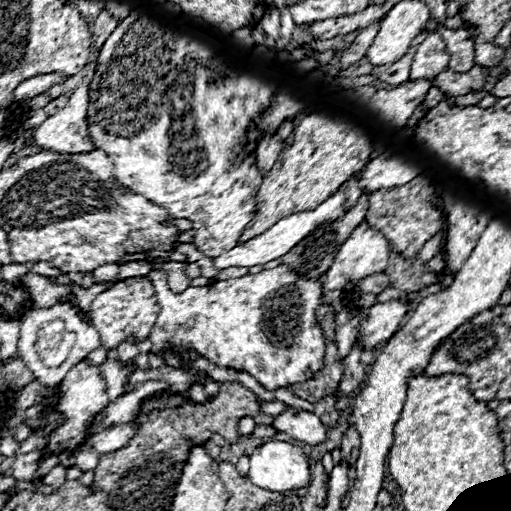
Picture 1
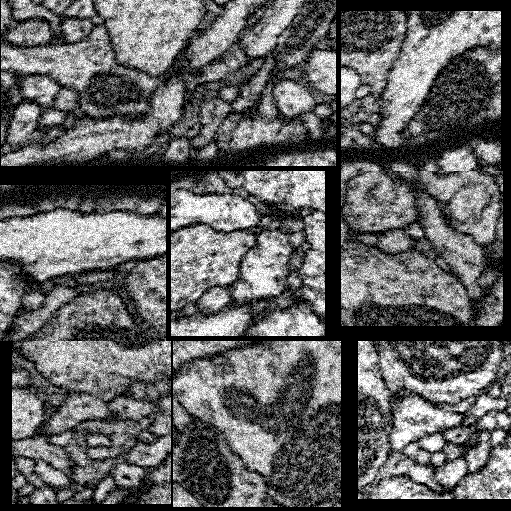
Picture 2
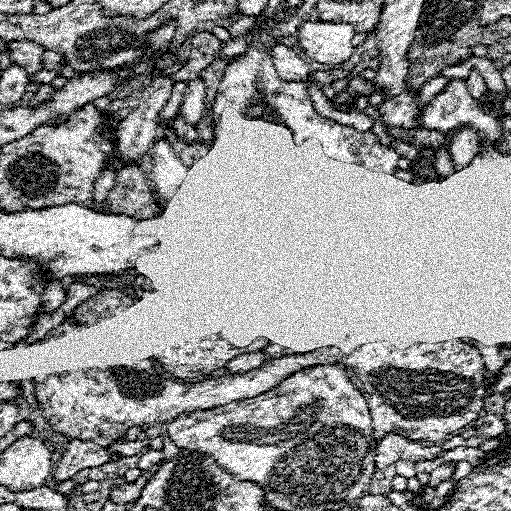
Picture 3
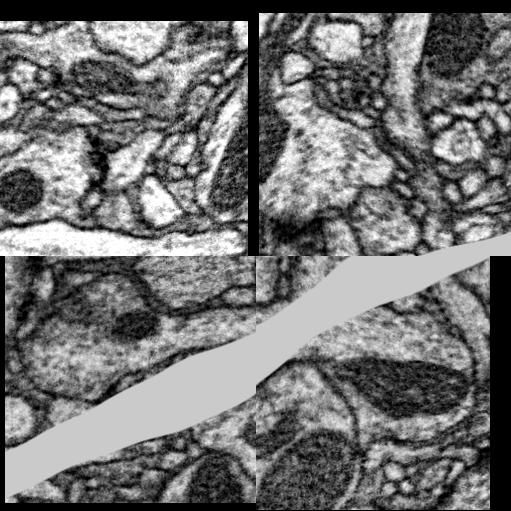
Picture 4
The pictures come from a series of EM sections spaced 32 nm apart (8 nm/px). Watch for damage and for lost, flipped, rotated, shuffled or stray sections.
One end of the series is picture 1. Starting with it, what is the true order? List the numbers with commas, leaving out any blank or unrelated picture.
1, 2, 3, 4

